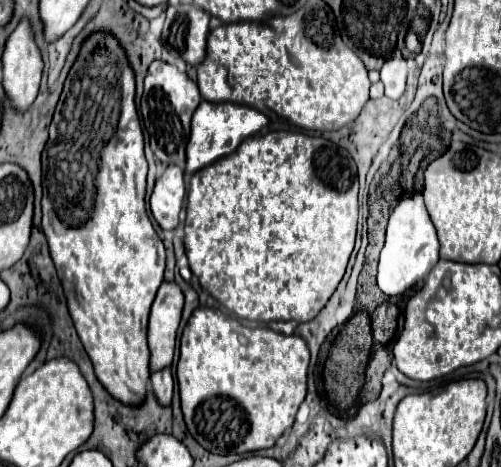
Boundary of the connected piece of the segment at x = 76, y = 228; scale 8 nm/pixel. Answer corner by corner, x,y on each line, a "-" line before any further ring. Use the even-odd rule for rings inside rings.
94,33
84,41
68,73
50,125
50,139
42,153
42,229
64,285
70,315
94,365
94,373
116,401
130,407
138,407
138,403
142,405
146,399
150,381
150,351
146,341
148,313
164,279
166,263
164,244
150,223
144,201
147,172
144,137
134,105
134,73
128,67
120,43
110,39
110,35

